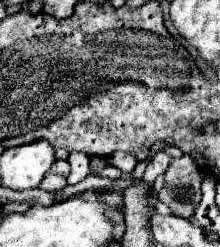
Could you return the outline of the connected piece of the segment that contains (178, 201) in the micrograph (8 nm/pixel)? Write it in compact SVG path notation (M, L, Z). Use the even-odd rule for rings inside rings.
M191 155L173 159L165 173L165 189L159 191L159 201L163 201L175 215L185 219L191 217L201 201L201 179L203 171L195 165Z

